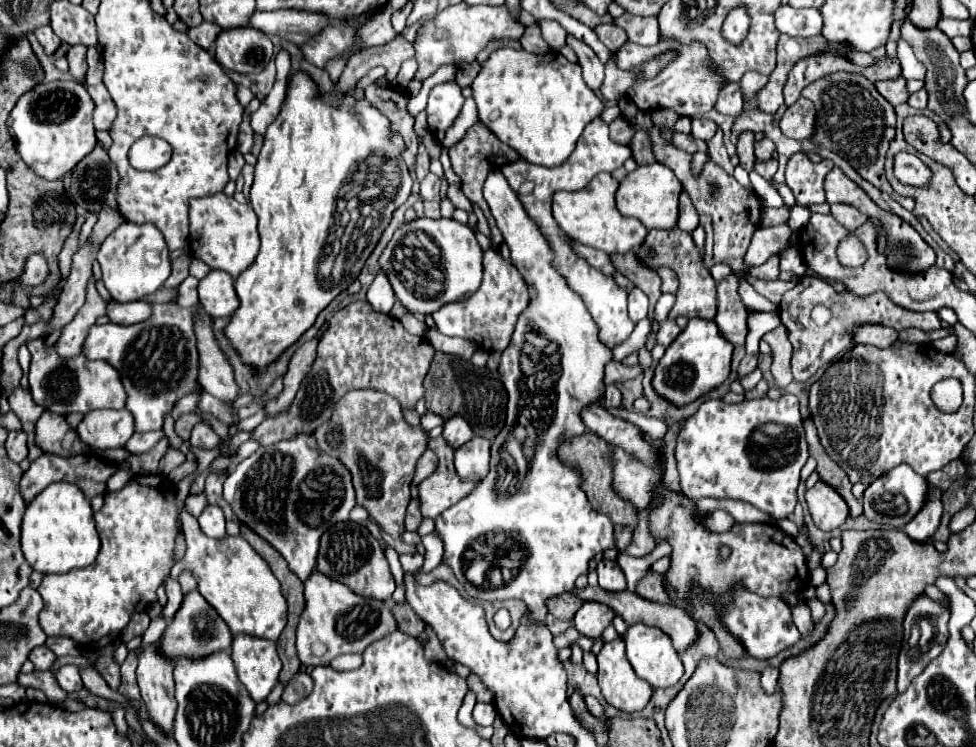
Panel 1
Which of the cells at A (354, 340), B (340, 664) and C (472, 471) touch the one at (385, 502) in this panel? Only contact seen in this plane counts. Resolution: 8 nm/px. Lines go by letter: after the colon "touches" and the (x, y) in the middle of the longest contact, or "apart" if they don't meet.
A: touches (357, 389)
B: apart
C: apart

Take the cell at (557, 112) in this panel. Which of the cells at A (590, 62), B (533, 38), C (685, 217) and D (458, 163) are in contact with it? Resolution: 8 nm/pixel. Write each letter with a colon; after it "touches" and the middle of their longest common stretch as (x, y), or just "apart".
A: touches (584, 80)
B: touches (536, 53)
C: apart
D: touches (499, 139)

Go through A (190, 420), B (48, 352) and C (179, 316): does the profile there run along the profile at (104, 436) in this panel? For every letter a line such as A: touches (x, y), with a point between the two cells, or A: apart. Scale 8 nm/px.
A: apart
B: touches (104, 408)
C: touches (132, 417)

